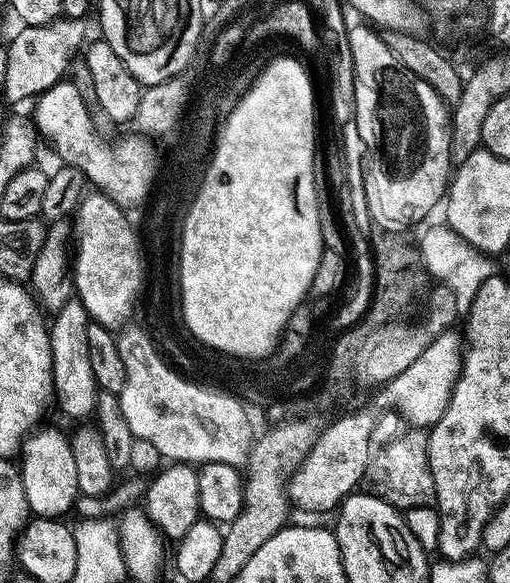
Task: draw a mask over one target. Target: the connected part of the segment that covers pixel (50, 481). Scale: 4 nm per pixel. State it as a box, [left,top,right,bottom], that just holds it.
[20,428,79,519]

